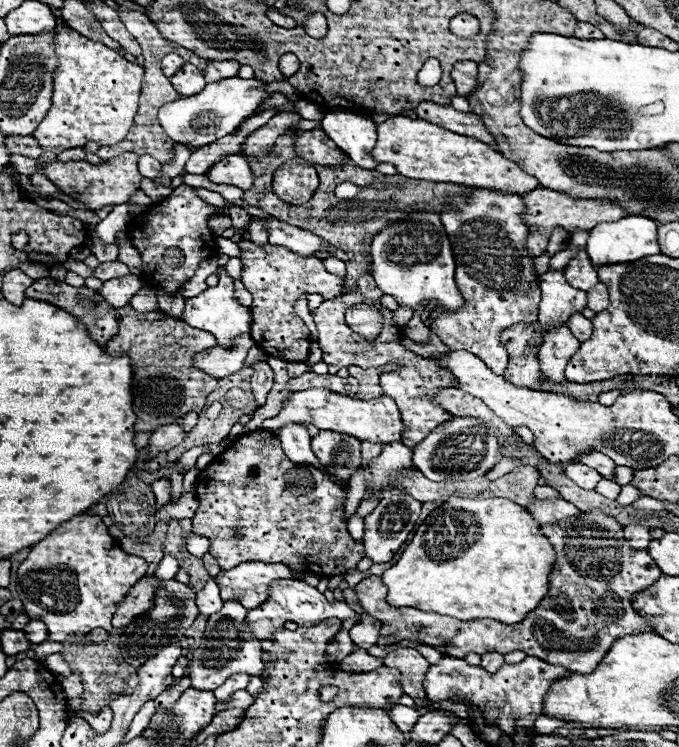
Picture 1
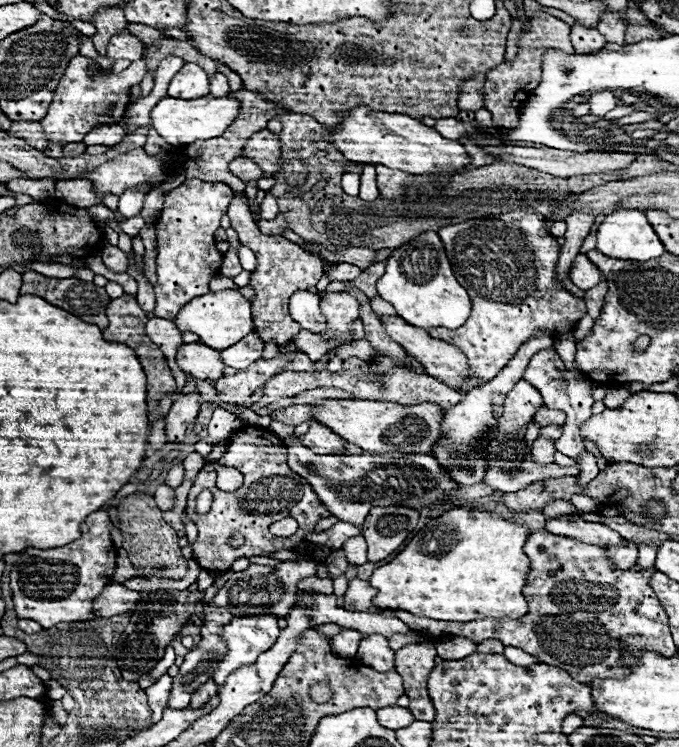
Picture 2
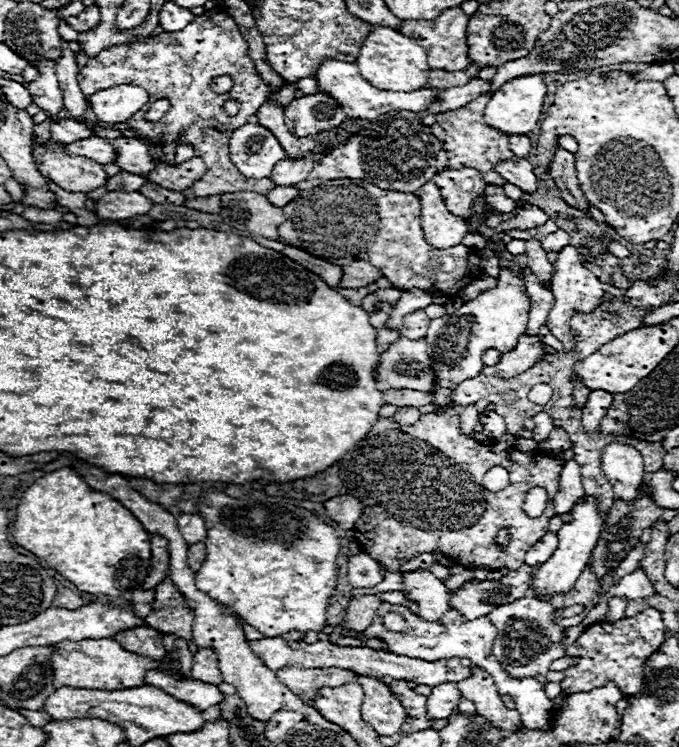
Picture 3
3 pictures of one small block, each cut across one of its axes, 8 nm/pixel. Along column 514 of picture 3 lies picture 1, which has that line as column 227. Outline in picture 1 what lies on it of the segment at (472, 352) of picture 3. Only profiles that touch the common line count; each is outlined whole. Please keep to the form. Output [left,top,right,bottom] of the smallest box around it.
[182,268,250,346]

